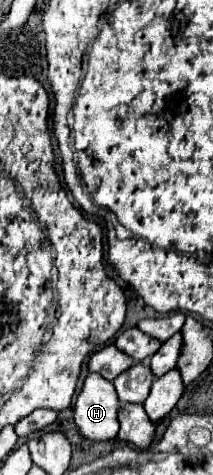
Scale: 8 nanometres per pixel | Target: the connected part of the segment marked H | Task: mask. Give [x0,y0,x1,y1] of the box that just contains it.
[74,374,118,440]

